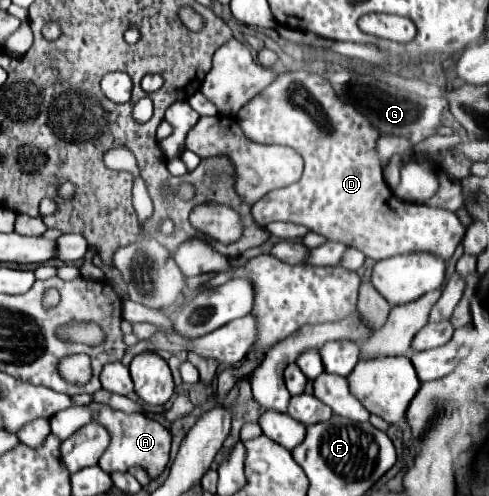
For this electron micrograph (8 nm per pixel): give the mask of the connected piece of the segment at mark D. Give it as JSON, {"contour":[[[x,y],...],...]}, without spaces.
{"contour":[[[309,71],[279,75],[263,93],[253,97],[237,113],[237,119],[243,133],[251,141],[293,147],[305,161],[303,177],[297,183],[273,191],[273,199],[261,199],[259,203],[253,203],[251,215],[257,225],[265,227],[271,221],[289,221],[305,225],[331,241],[341,241],[349,247],[363,251],[365,257],[371,257],[373,261],[407,253],[435,253],[437,257],[443,257],[447,261],[455,253],[455,247],[461,243],[465,227],[459,223],[455,213],[433,209],[427,205],[405,203],[393,197],[391,189],[383,181],[381,163],[375,149],[379,131],[373,129],[367,117],[363,117],[363,113],[359,113],[353,105],[341,101],[323,75]]]}

